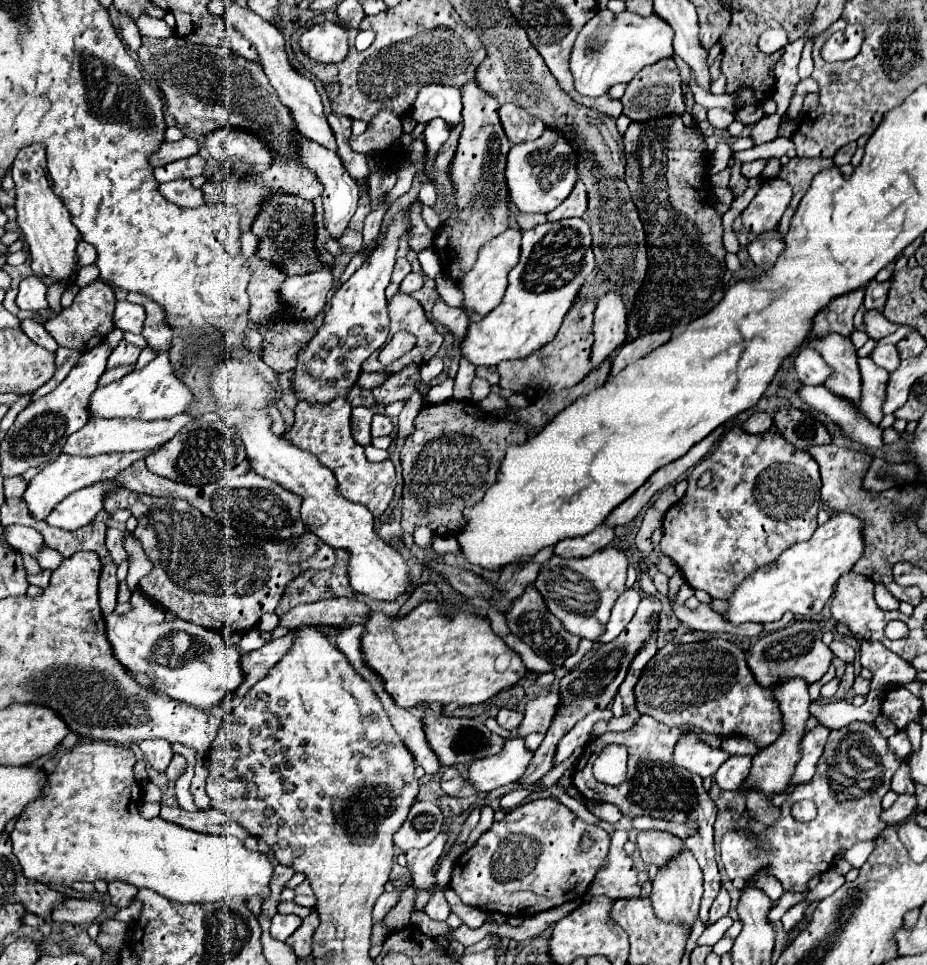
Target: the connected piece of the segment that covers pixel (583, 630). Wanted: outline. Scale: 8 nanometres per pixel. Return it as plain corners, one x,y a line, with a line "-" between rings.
603,548
585,560
561,560
553,556
537,576
537,590
541,592
547,610
561,620
569,634
595,640
605,632
609,612
615,600
627,590
627,558
619,548

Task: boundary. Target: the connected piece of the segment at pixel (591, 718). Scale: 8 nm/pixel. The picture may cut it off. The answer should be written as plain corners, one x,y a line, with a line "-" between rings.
611,708
589,712
589,716
585,716
577,726
571,728
571,732
567,732
567,734
557,742
555,756
553,756
553,764
561,764
567,756
571,756
571,752
573,752
575,748
585,746
585,744
591,740
593,724
595,724
597,720
609,720
611,716
613,716

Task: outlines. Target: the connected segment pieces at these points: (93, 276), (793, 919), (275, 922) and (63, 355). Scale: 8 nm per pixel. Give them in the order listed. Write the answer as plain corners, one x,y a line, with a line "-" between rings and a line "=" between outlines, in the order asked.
91,264
91,266
81,266
81,268
79,268
79,276
77,276
77,286
83,288
83,286
91,284
91,282
97,280
97,278
99,278
99,272
97,272
95,264
=
799,902
799,904
795,904
793,908
789,908
789,910
785,912
785,916
781,918
781,922
783,922
783,930
785,930
787,934
789,934
789,930
793,930
793,926
797,926
797,924
799,924
799,920
805,916
807,906
809,906
809,904
=
275,914
271,918
271,930
269,930
271,932
271,938
285,942
299,928
299,924
301,924
301,918
295,916
295,914
289,914
289,916
=
57,348
55,350
55,374
39,390
33,392
33,400
37,400
43,394
49,394
53,388
57,388
57,384
69,374
69,368
73,368
73,364
77,364
79,358
81,358
81,352
77,352
77,350

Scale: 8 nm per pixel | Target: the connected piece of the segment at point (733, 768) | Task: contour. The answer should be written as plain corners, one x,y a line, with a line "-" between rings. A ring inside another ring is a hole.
731,756
715,774
715,782
723,790
737,790
751,772
751,756

